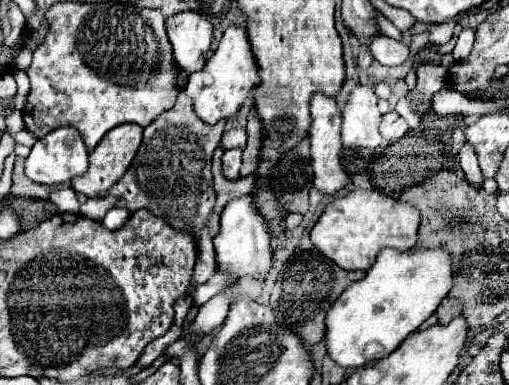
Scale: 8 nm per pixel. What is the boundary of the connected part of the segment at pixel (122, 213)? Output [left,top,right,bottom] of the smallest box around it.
[103,207,129,229]

